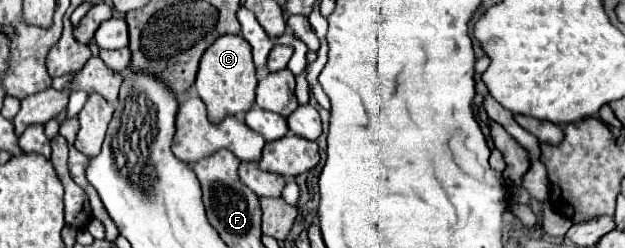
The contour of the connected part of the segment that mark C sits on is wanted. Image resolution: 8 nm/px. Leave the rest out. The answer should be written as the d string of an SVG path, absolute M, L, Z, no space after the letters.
M222 35L202 55L200 69L196 75L196 93L200 95L200 99L208 109L210 123L220 123L228 115L246 113L254 105L256 85L258 85L256 67L252 63L250 43L246 43L244 37Z

